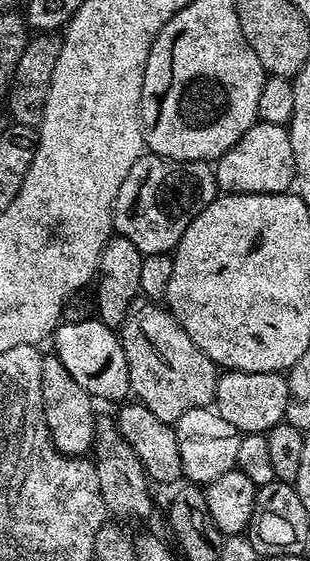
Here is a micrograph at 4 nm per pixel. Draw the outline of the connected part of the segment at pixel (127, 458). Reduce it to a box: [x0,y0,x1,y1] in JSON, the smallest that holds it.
[91,414,153,520]

